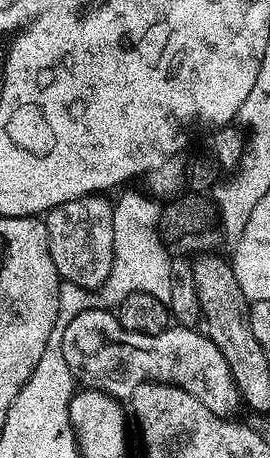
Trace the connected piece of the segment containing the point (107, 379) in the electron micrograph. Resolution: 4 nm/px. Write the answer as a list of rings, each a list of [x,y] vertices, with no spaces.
[[[108,309],[85,310],[67,323],[63,334],[63,359],[67,359],[67,367],[71,367],[71,375],[78,386],[86,389],[97,389],[108,397],[118,399],[132,398],[135,387],[144,381],[161,381],[165,385],[178,385],[187,395],[199,399],[207,411],[220,417],[229,417],[242,404],[237,384],[229,373],[227,359],[223,359],[223,351],[215,347],[215,343],[204,332],[193,327],[171,327],[159,335],[139,335],[135,331],[127,331],[117,322],[116,312]]]

